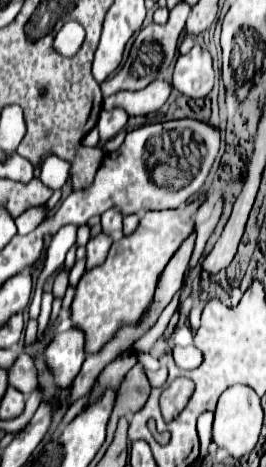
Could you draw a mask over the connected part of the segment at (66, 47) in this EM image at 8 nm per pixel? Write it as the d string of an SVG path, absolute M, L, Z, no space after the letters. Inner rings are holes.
M68 21L54 39L54 49L64 57L72 57L84 41L84 29L76 21Z

